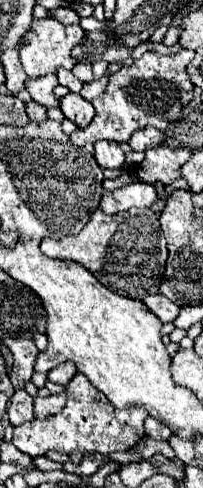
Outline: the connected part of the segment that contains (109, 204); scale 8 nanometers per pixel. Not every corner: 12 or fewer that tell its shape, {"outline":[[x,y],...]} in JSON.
{"outline":[[133,182],[103,192],[99,208],[117,214],[149,208],[157,200],[153,186]]}

